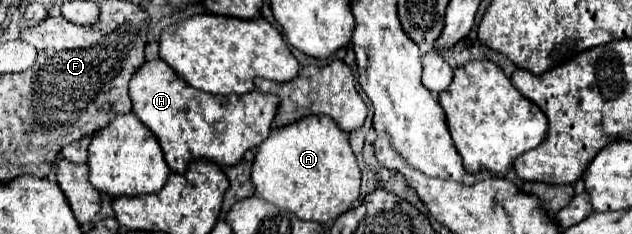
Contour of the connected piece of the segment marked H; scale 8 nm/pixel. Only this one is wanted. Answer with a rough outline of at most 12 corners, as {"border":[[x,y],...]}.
{"border":[[158,60],[130,80],[132,112],[166,164],[238,164],[278,96],[214,96]]}

